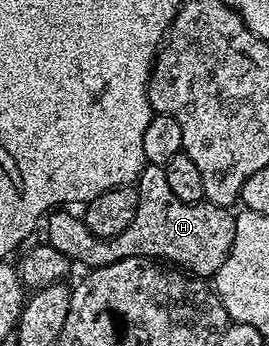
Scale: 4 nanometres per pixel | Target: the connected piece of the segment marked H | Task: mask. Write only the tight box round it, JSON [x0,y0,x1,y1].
[77,163,235,277]

